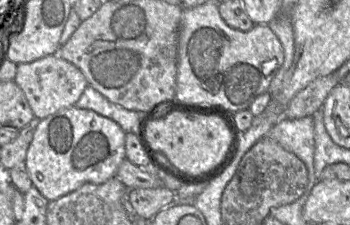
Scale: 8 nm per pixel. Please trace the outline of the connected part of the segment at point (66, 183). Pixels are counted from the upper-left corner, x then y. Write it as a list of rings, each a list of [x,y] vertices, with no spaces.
[[[71,106],[41,120],[27,150],[25,164],[32,184],[48,200],[56,200],[85,183],[100,184],[115,177],[120,163],[126,158],[125,132],[113,120],[98,113]]]

